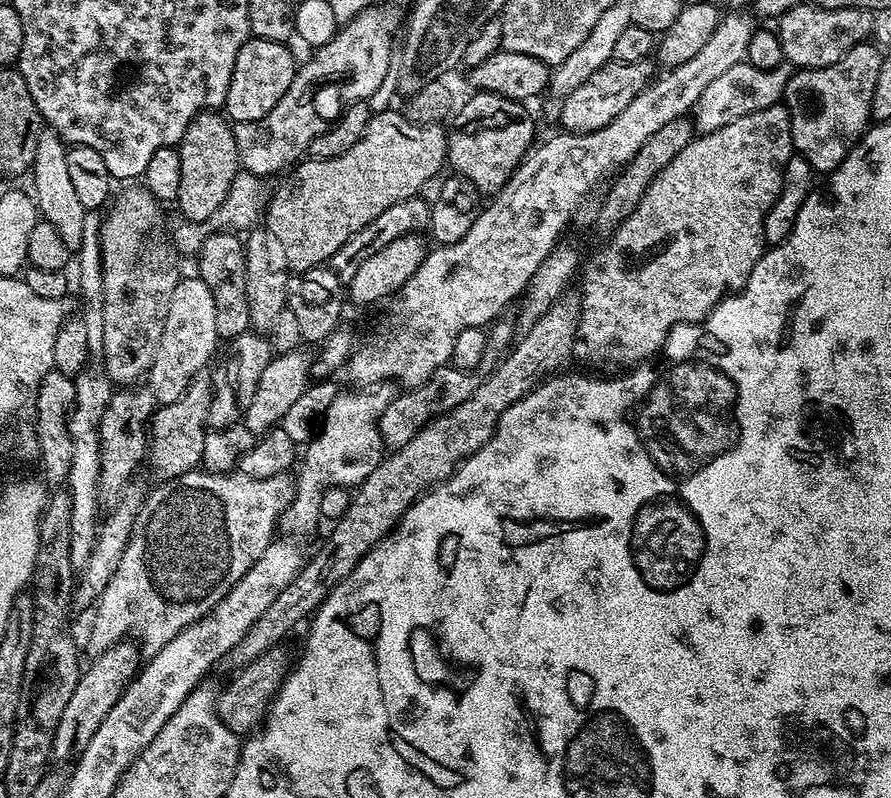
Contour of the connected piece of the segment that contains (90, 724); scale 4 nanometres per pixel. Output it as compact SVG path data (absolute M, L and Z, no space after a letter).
M128 643L112 644L91 661L92 665L89 668L87 665L81 671L78 686L74 694L70 694L70 702L66 702L66 710L62 710L62 722L58 722L58 730L54 734L52 756L55 761L68 759L71 761L84 752L90 738L94 738L98 726L102 726L106 714L110 714L114 702L118 702L118 698L141 667L141 649L135 643L134 645Z

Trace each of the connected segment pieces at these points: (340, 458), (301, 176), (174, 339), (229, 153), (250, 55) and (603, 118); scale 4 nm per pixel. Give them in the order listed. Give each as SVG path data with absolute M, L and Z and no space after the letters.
M372 390L338 392L316 436L305 445L296 478L308 480L312 492L322 494L327 488L354 488L363 484L366 477L377 468L384 457L379 423L375 420L384 398Z
M377 111L366 126L360 141L350 146L346 154L329 160L304 158L296 169L291 169L292 177L282 181L280 189L273 196L271 193L266 204L266 232L274 241L278 252L280 247L285 260L283 263L293 273L327 265L332 255L346 241L354 238L354 234L358 234L362 226L370 226L370 222L374 222L374 218L378 218L382 210L390 210L390 206L398 202L419 197L428 180L439 174L440 167L445 167L448 159L448 136L443 132L443 127L440 124L416 124L403 111L392 111Z
M199 278L177 279L174 286L174 298L170 298L170 314L166 314L166 326L158 342L152 369L148 371L146 377L147 387L152 389L152 396L157 405L178 402L178 398L186 394L193 378L209 367L207 364L211 362L212 355L216 352L216 344L218 345L218 337L214 326L214 298L210 294L210 286L206 286L206 282L202 282Z
M216 110L199 112L180 139L178 151L182 158L182 186L178 186L175 203L180 204L180 216L193 222L207 222L208 219L226 202L226 194L230 194L230 186L242 165L236 133L233 125Z
M249 38L244 41L238 50L234 70L228 87L228 98L226 101L227 115L236 122L251 122L260 120L286 94L290 82L296 76L298 60L292 57L287 43L279 40L258 40Z
M651 59L638 62L609 62L594 74L586 82L582 82L570 95L563 97L560 104L560 124L564 132L593 132L618 118L634 98L644 88L647 88L653 79Z

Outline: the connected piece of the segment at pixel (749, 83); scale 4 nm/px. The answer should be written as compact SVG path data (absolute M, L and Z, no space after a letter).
M747 62L738 66L730 66L722 78L710 82L702 94L702 98L694 109L694 124L701 133L713 132L738 118L742 118L751 112L757 112L763 108L769 108L771 104L781 103L784 88L788 85L793 69L787 63L780 64L777 68L762 70L755 68Z

